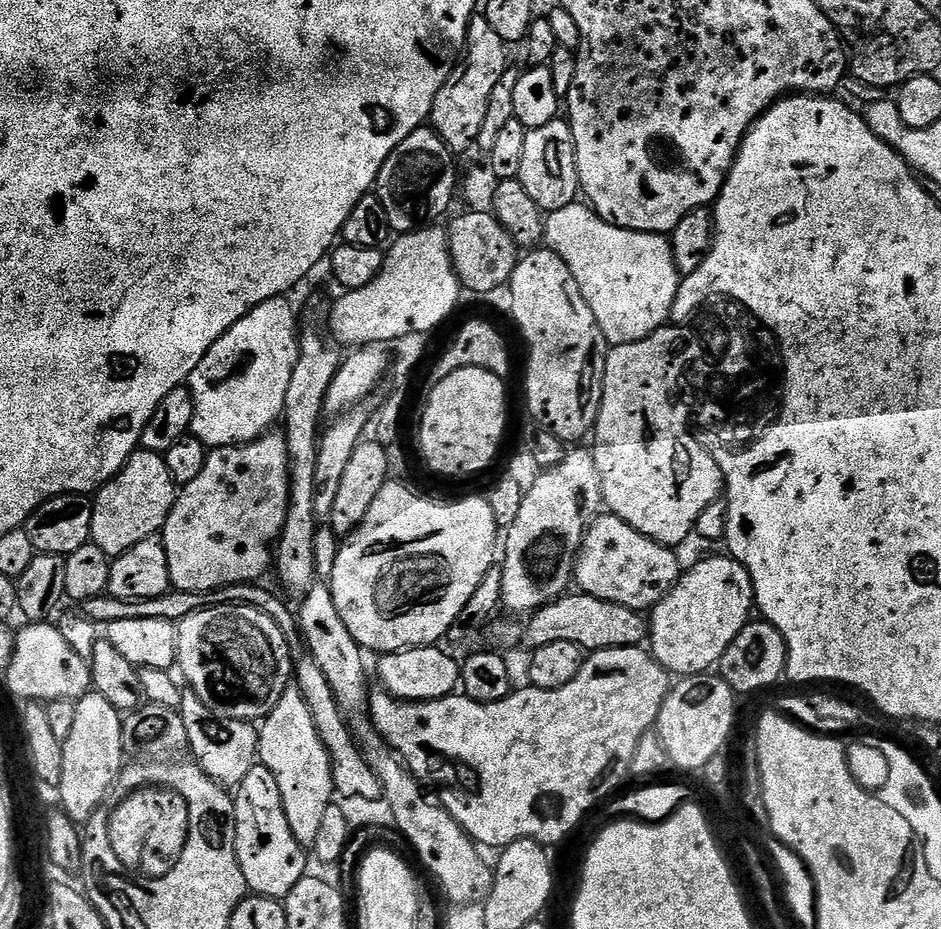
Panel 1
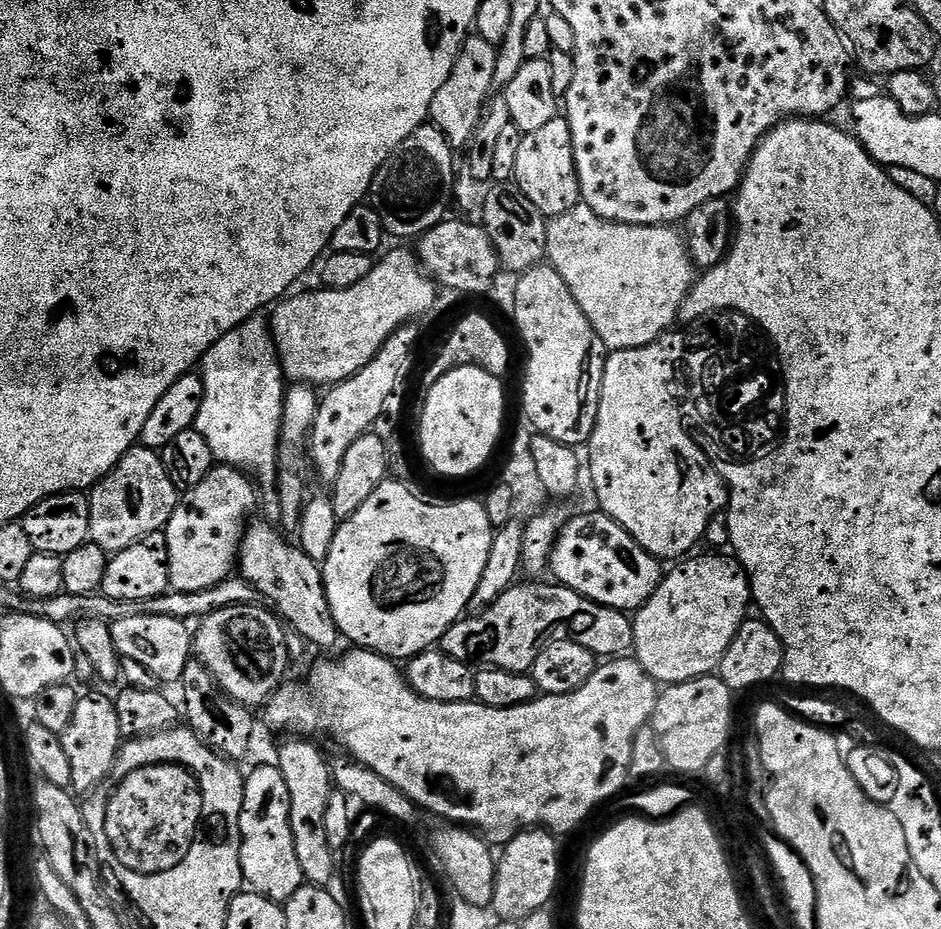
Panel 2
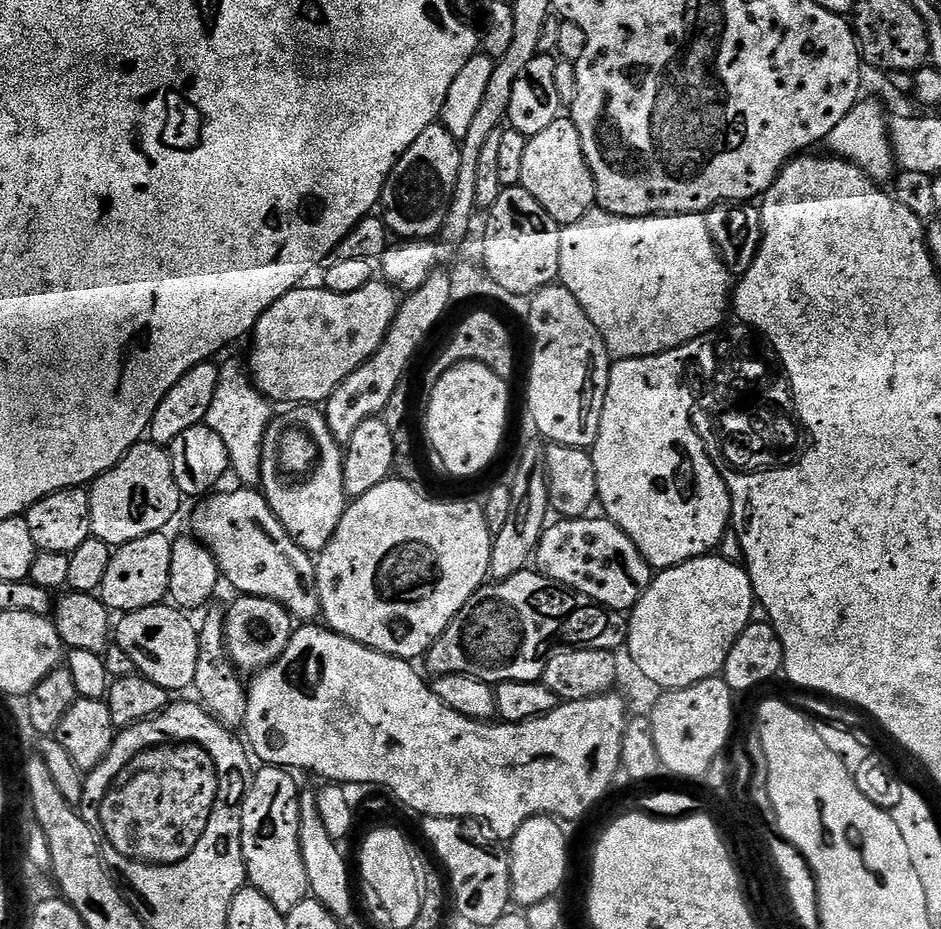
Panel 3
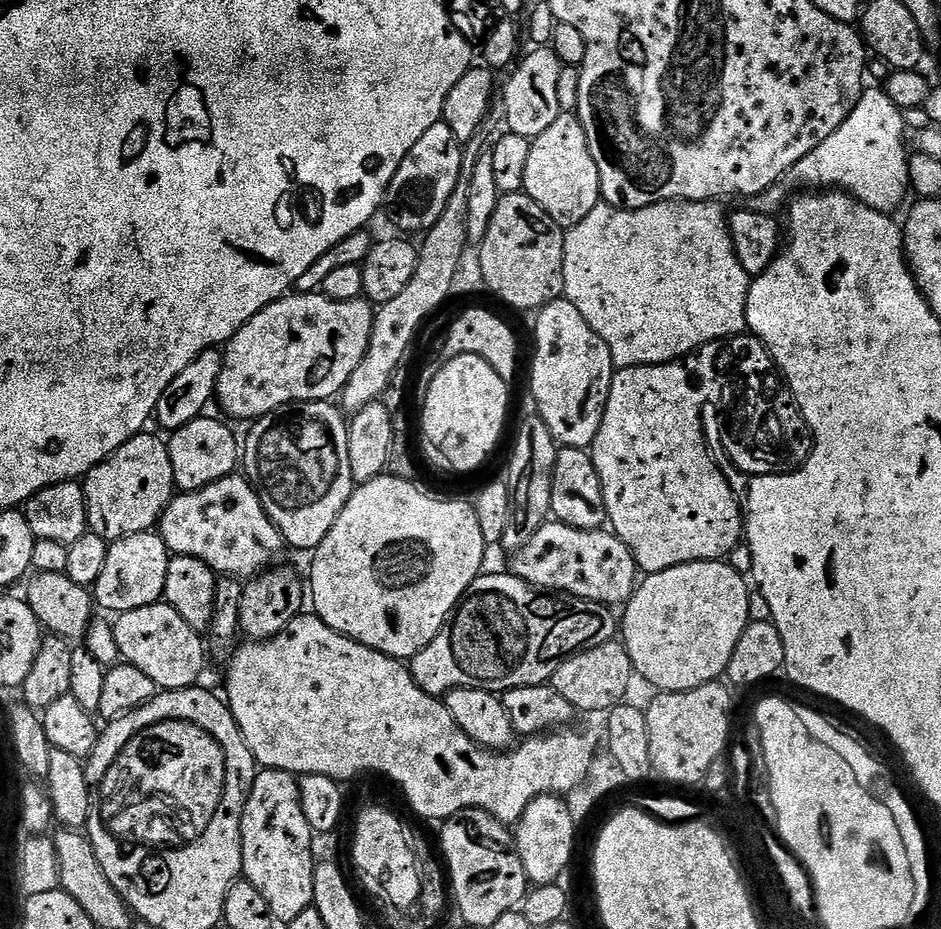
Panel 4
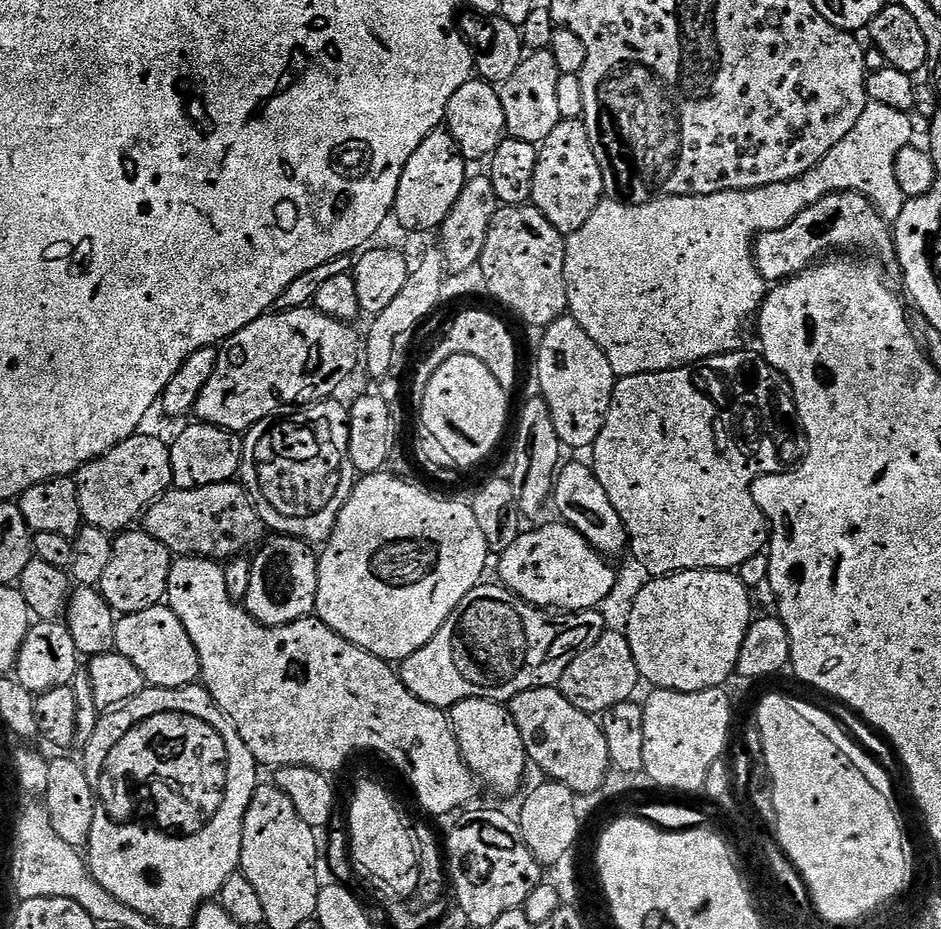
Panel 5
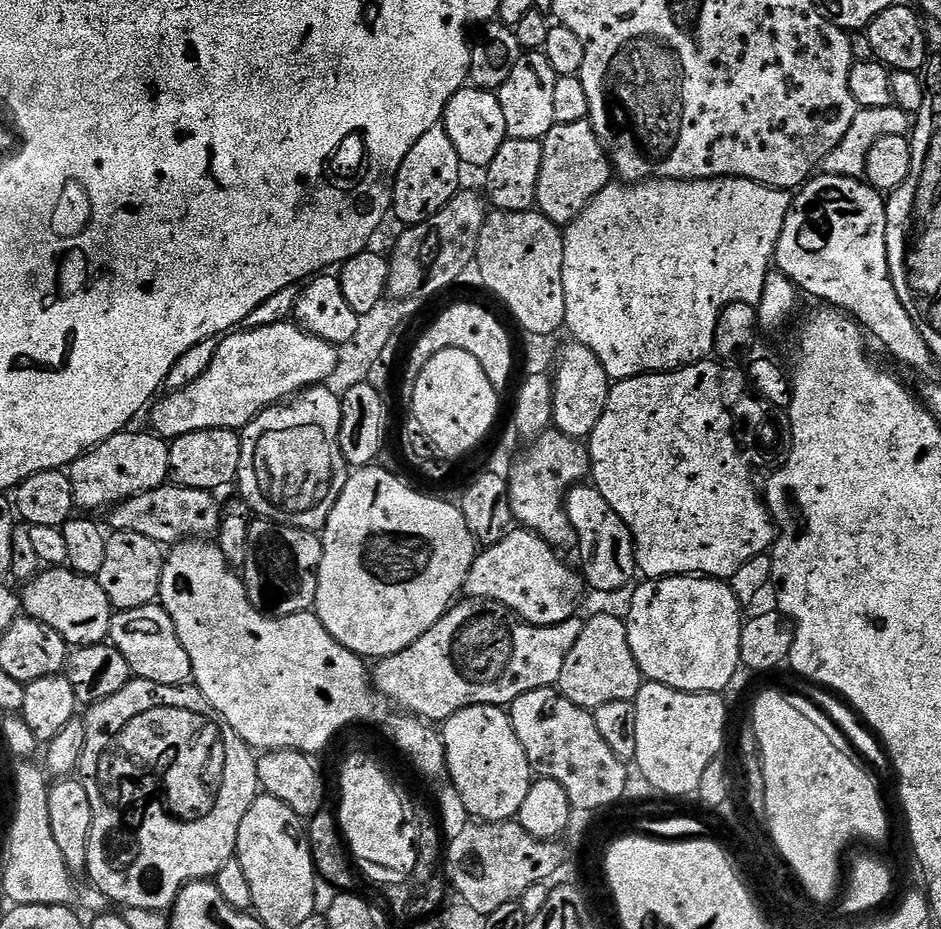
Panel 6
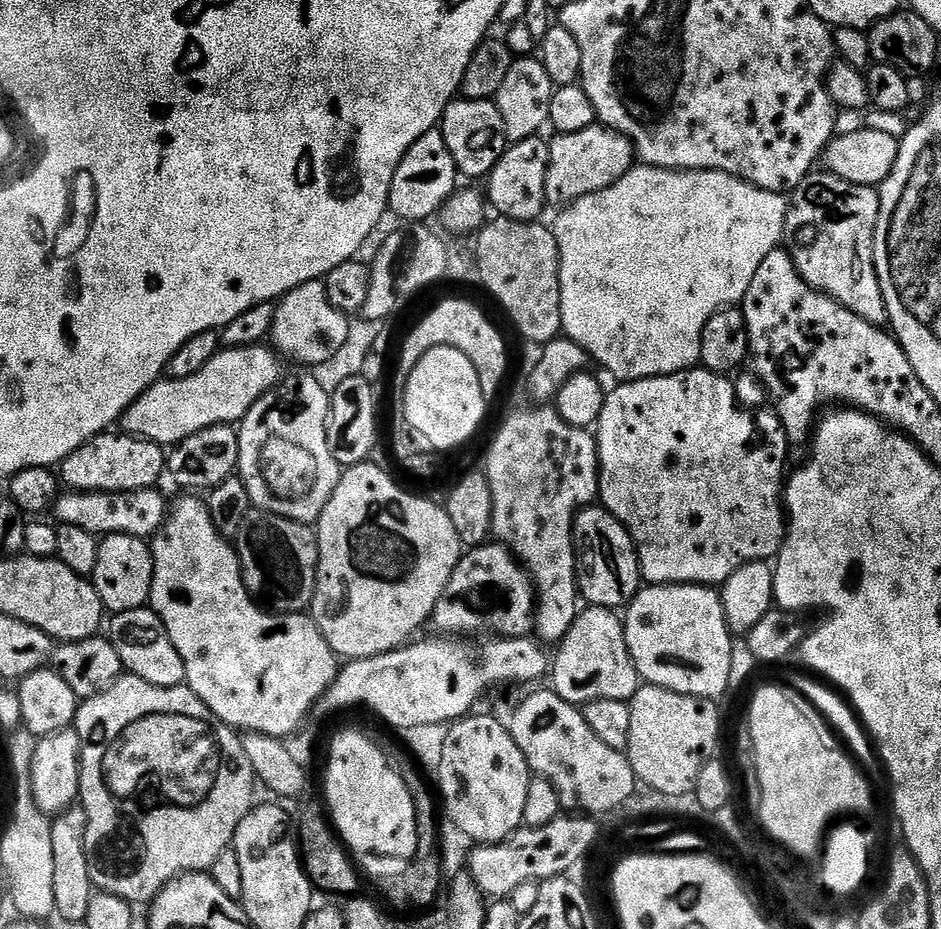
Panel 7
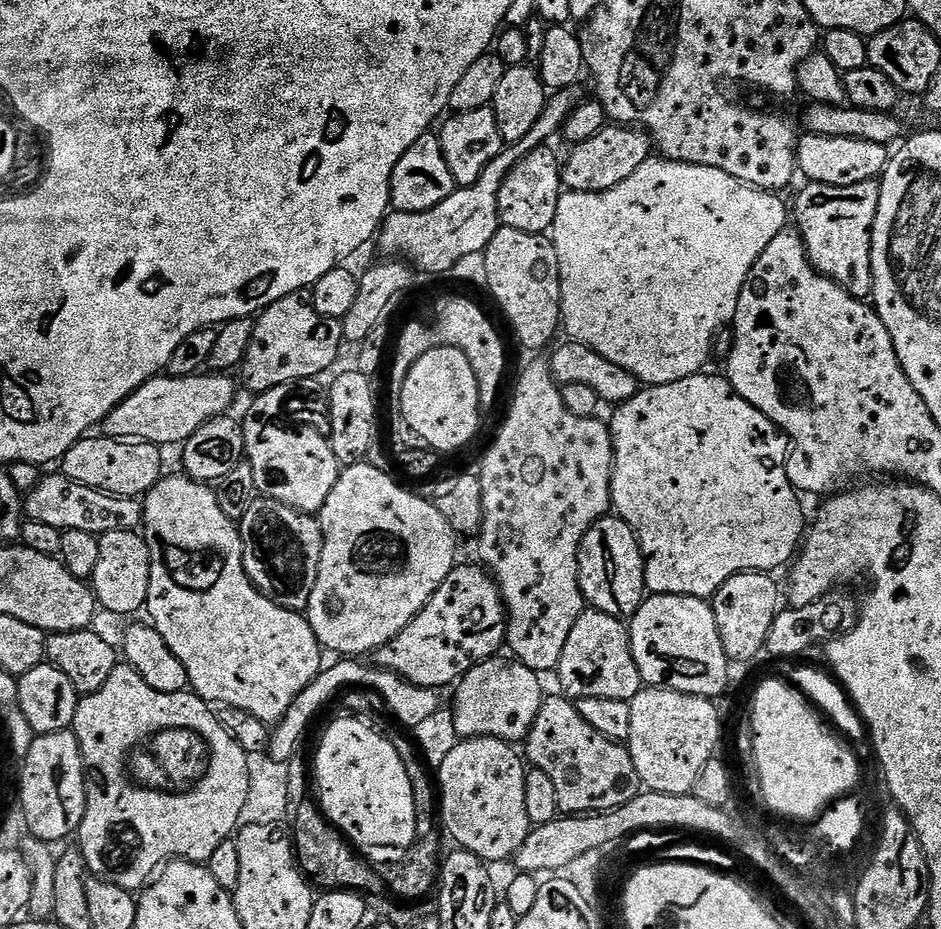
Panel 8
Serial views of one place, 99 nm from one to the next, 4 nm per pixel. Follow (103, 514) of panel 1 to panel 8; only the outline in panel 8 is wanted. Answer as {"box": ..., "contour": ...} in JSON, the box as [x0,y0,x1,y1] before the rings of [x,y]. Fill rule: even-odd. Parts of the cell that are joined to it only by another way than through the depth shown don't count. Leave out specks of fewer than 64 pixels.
{"box":[63,434,164,497],"contour":[[[92,434],[80,440],[64,455],[63,475],[82,486],[109,492],[115,496],[143,497],[162,479],[164,456],[161,445],[112,440],[103,434]],[[97,435],[97,436],[96,436]],[[161,471],[161,472],[160,472]]]}

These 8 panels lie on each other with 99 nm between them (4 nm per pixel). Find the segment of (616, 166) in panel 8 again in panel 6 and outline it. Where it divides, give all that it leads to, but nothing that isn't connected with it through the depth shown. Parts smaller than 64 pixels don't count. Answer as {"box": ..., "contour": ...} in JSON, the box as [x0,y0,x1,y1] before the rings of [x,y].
{"box":[536,120,613,226],"contour":[[[587,120],[556,124],[544,135],[542,141],[542,170],[538,174],[536,208],[557,226],[573,224],[586,210],[586,206],[613,179],[608,156],[598,142]]]}

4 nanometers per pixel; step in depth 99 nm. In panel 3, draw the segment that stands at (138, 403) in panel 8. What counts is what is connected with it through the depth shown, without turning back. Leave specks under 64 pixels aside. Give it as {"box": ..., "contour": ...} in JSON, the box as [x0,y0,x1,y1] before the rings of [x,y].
{"box":[246,282,398,406],"contour":[[[384,282],[367,284],[350,294],[334,294],[323,286],[304,287],[297,286],[274,301],[260,315],[250,336],[252,353],[246,363],[250,379],[265,400],[284,404],[280,406],[316,406],[328,399],[349,374],[358,370],[382,346],[398,307],[397,293]]]}

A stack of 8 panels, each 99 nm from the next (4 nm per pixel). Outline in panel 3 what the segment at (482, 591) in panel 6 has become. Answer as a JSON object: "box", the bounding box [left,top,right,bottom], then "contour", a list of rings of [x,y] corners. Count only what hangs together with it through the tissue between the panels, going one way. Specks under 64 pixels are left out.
{"box":[534,518,654,613],"contour":[[[560,518],[555,521],[557,524],[549,523],[544,531],[541,532],[540,541],[534,553],[535,571],[539,572],[541,576],[545,576],[547,580],[551,580],[553,584],[565,590],[571,590],[573,593],[583,596],[586,600],[593,600],[596,604],[600,604],[603,608],[609,609],[613,613],[627,613],[637,602],[639,602],[644,591],[646,591],[649,584],[652,583],[654,569],[644,561],[642,554],[634,546],[634,542],[630,542],[628,535],[626,535],[618,525],[613,524],[612,521],[607,518],[599,518],[600,520],[592,519],[593,518]]]}

